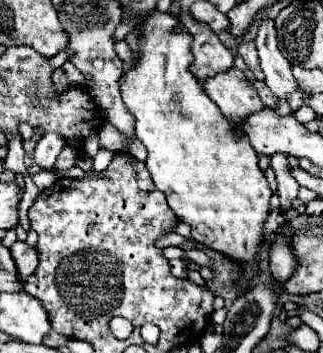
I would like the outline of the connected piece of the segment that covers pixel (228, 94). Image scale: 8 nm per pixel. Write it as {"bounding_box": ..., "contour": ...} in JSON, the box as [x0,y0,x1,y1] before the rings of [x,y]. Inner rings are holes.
{"bounding_box":[200,68,264,124],"contour":[[[230,68],[226,74],[214,74],[210,80],[200,84],[222,114],[236,124],[242,124],[252,112],[264,108],[256,88],[238,68]]]}

